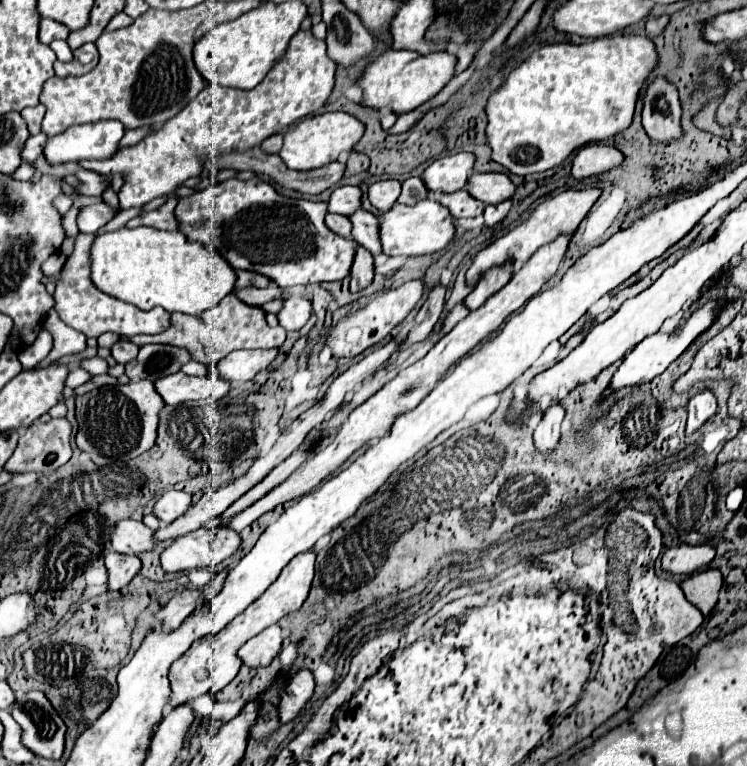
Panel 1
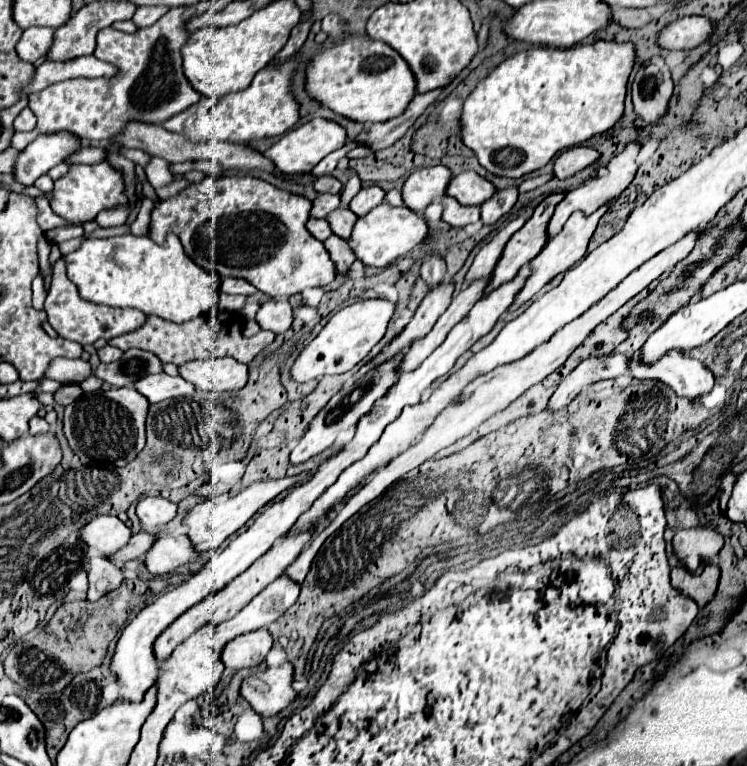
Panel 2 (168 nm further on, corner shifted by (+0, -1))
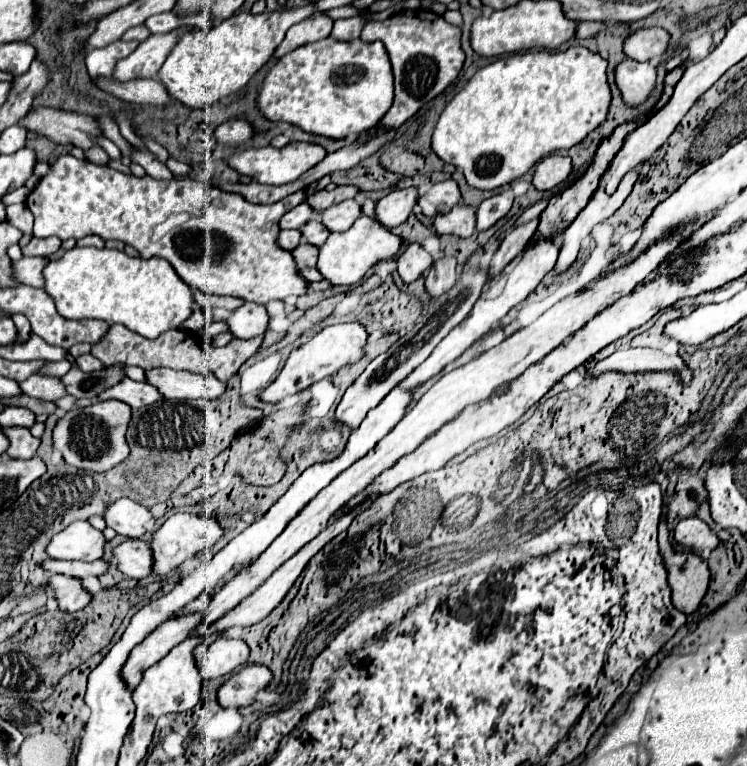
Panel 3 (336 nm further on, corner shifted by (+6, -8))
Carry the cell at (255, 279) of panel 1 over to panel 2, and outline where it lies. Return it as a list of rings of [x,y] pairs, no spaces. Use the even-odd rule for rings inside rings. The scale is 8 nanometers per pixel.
[[[222,279],[224,293],[240,293],[240,295],[254,295],[258,289],[254,289],[252,283],[246,283],[244,279]]]

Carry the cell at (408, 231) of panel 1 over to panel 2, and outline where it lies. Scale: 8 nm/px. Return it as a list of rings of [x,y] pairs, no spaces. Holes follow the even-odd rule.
[[[382,203],[382,205],[374,207],[374,211],[370,211],[368,215],[364,215],[356,221],[348,243],[352,245],[356,257],[364,265],[372,263],[366,267],[386,267],[386,265],[394,263],[396,259],[400,259],[410,249],[422,245],[426,239],[428,239],[428,223],[426,223],[424,215],[418,215],[418,213],[410,211],[408,207],[392,207],[388,203]]]

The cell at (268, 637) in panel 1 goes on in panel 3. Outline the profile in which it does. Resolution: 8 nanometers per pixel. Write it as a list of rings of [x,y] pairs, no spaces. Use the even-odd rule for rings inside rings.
[[[218,638],[214,640],[210,646],[200,644],[194,650],[194,662],[196,668],[200,670],[200,674],[208,680],[208,678],[218,678],[218,676],[226,676],[234,670],[238,670],[242,664],[246,664],[248,660],[248,646],[246,642],[238,640],[238,638]]]

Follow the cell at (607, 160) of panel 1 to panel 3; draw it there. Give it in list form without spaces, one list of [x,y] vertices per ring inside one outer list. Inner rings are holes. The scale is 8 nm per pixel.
[[[558,154],[546,156],[536,164],[532,184],[536,190],[550,190],[568,178],[570,168],[572,162],[568,156],[558,156]]]

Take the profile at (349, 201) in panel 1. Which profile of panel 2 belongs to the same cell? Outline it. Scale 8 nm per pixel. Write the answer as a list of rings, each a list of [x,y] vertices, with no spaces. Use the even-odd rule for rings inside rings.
[[[324,193],[324,195],[318,195],[314,199],[314,207],[312,207],[312,217],[326,217],[330,211],[338,209],[340,207],[340,193]]]

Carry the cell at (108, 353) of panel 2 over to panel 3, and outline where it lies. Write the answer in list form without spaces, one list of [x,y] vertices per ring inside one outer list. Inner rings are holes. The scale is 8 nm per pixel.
[[[84,354],[84,356],[78,356],[76,358],[76,366],[82,372],[94,372],[94,370],[100,370],[102,368],[102,362],[98,358],[94,358],[92,354]]]

